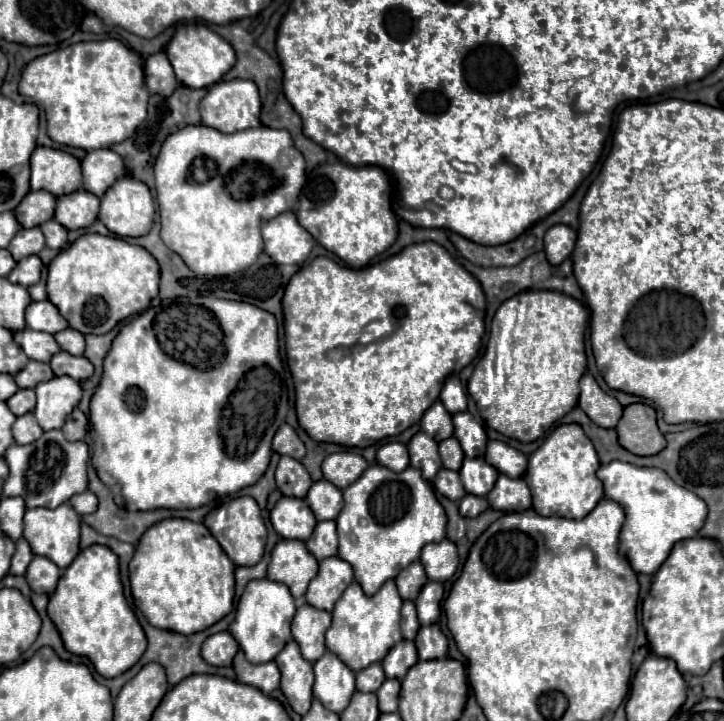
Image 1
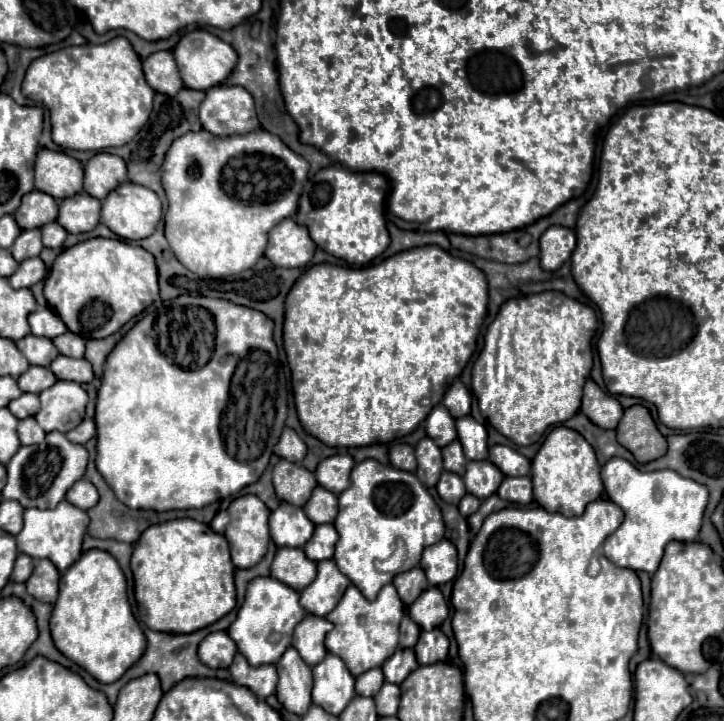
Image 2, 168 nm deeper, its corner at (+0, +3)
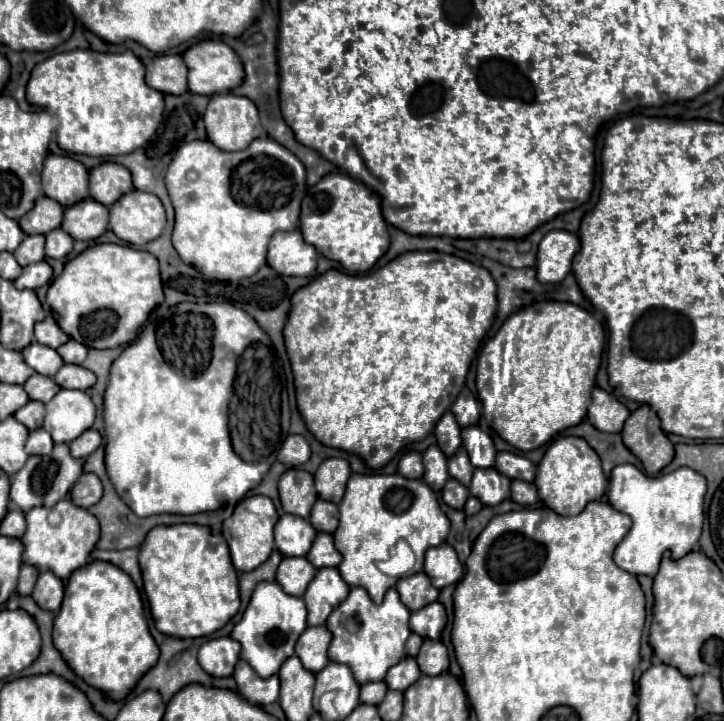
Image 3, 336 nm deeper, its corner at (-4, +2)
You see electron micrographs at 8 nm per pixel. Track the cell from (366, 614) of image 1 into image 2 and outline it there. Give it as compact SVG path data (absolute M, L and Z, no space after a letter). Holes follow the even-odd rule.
M393 584L383 586L377 594L375 602L369 602L357 586L349 586L341 598L341 602L327 614L327 620L333 622L331 634L325 638L325 648L333 654L339 654L351 674L359 676L375 666L381 666L399 644L399 622L403 616L403 602Z

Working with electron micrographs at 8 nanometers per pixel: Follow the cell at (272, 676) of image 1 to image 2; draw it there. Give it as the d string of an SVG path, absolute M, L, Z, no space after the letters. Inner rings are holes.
M235 654L235 660L229 666L229 672L231 672L235 684L247 686L259 698L267 698L269 694L275 692L275 686L277 686L277 670L275 670L273 664L251 666L243 658L243 654Z

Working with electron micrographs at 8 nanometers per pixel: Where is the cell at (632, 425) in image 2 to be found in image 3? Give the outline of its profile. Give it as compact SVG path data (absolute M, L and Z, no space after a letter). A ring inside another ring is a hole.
M649 405L633 411L621 431L625 447L643 463L649 475L659 473L675 457L673 443L659 425L659 417Z

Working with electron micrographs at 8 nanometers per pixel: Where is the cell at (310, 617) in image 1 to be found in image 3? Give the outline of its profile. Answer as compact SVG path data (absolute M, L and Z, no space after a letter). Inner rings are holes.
M325 625L307 627L295 645L295 655L299 655L307 671L319 673L329 663L327 659L329 643L331 643L331 633L327 631Z

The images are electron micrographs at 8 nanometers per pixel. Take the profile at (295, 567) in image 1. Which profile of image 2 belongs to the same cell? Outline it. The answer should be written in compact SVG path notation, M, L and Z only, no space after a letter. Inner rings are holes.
M279 548L271 564L271 576L291 586L295 592L303 592L315 580L315 574L317 564L311 562L301 548Z

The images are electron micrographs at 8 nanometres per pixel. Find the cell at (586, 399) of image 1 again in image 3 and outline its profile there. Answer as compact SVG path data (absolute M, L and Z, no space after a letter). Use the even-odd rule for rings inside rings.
M595 387L593 389L593 401L589 405L587 421L605 433L619 433L623 429L623 423L629 417L629 409L619 403L611 393Z

